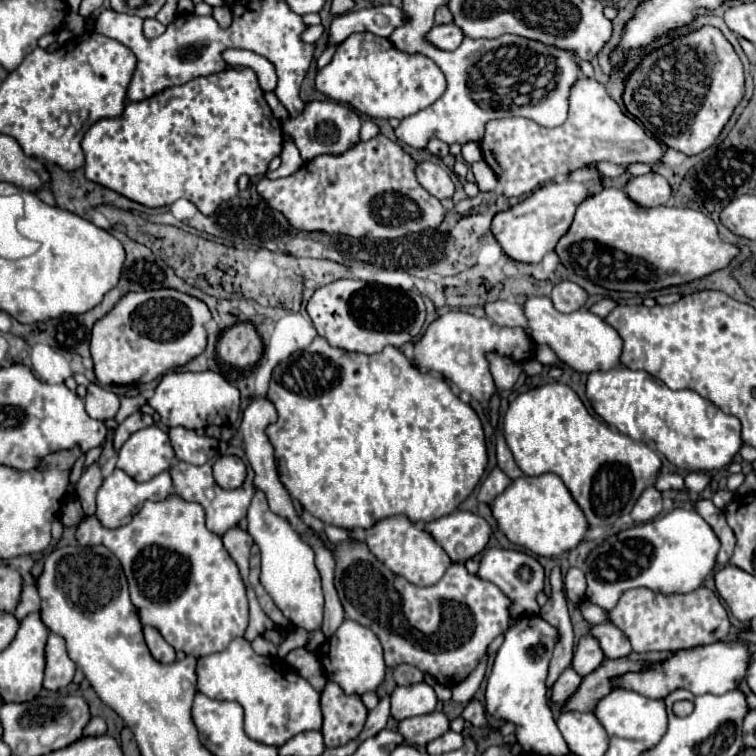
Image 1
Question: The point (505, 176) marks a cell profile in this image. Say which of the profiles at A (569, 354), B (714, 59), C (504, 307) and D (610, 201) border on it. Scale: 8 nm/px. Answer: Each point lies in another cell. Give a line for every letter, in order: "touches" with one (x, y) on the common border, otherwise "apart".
A: apart
B: touches (647, 131)
C: apart
D: apart

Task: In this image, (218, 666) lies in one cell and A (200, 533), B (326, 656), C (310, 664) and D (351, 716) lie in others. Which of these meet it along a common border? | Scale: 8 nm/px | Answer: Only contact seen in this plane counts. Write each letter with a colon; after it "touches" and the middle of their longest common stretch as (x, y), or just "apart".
A: touches (221, 650)
B: apart
C: touches (301, 676)
D: touches (321, 711)

